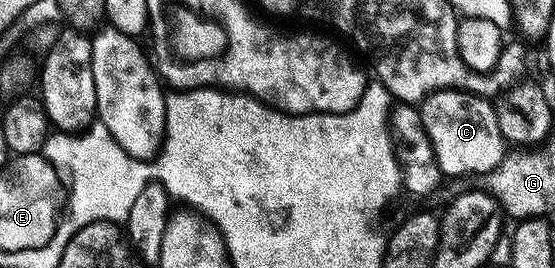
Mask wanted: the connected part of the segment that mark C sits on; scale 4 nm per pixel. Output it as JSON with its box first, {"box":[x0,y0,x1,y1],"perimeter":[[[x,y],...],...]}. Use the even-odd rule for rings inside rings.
{"box":[418,88,505,178],"perimeter":[[[446,88],[425,97],[418,105],[418,110],[421,122],[425,124],[425,130],[433,142],[433,150],[444,177],[483,178],[503,161],[505,141],[496,105],[490,99],[474,96],[471,92],[461,92],[457,88]]]}

